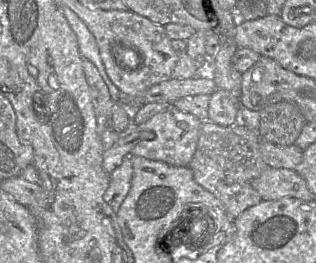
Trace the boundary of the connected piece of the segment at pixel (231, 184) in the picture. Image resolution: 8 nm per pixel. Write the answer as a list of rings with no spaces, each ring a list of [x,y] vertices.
[[[209,120],[202,121],[197,147],[189,167],[196,183],[220,200],[232,219],[262,201],[250,183],[268,165],[260,153],[257,132],[242,123],[220,126]]]

